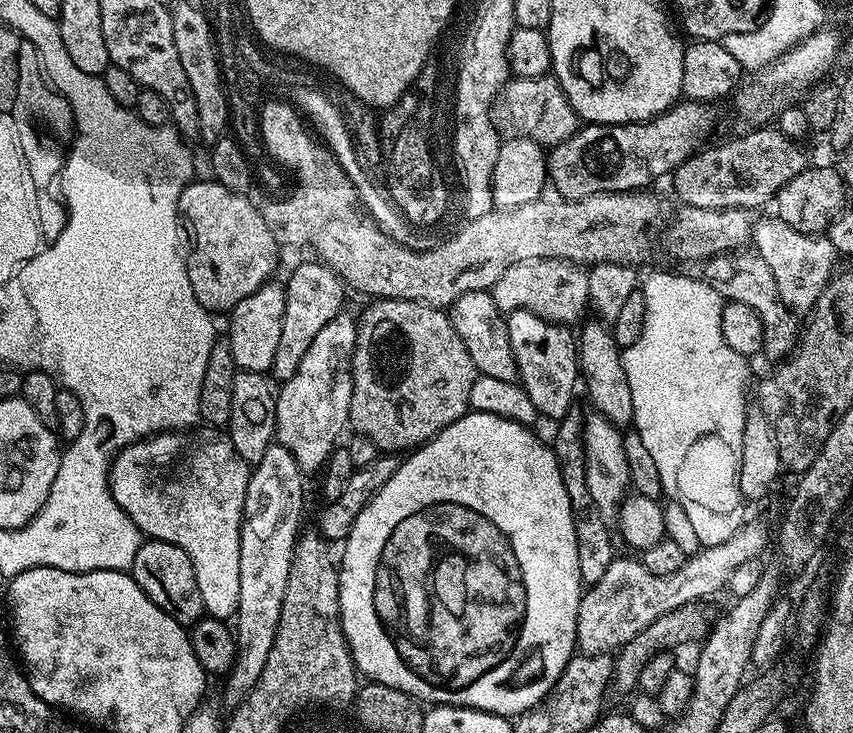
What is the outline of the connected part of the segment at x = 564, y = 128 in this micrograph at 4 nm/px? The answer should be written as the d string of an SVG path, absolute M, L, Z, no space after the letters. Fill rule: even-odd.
M551 75L539 76L537 80L509 79L498 97L498 116L512 127L513 137L534 140L541 146L560 144L578 130L576 111L570 106L560 83Z

